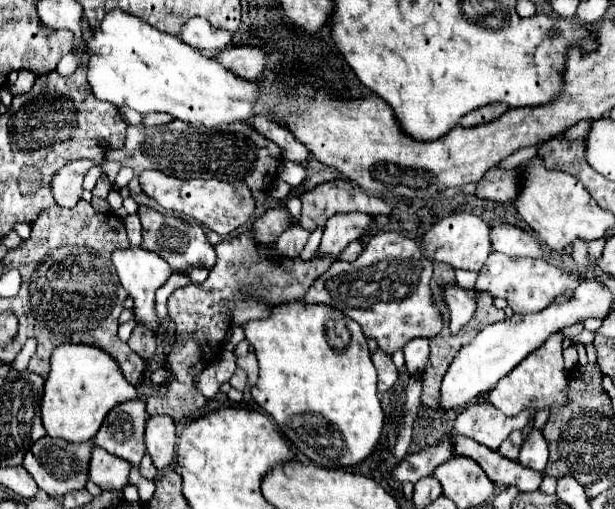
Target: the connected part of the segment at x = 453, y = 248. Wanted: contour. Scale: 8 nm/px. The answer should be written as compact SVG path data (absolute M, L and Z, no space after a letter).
M454 213L438 221L426 235L420 245L422 255L430 261L442 261L452 265L454 269L480 271L486 257L490 255L490 225L472 213Z

